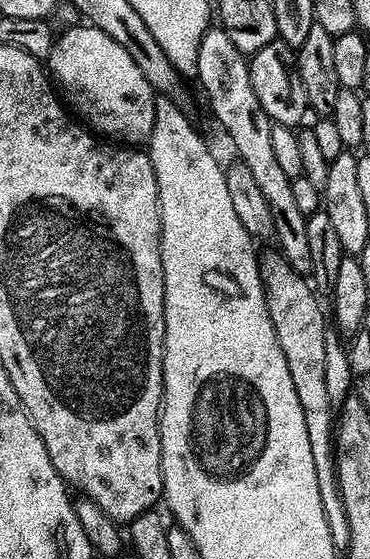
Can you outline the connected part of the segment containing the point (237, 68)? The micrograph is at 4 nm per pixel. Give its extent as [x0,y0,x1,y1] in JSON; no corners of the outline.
[197,28,313,276]

